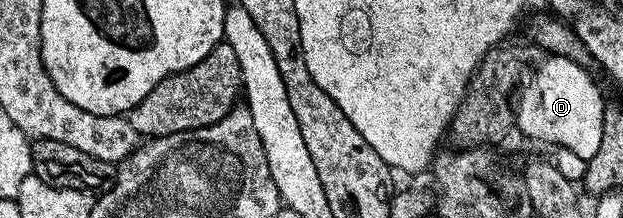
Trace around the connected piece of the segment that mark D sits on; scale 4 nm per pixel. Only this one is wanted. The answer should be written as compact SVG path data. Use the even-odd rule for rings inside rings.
M551 55L543 58L533 72L534 84L530 92L522 99L522 104L516 107L516 127L519 132L523 131L530 139L539 139L542 143L555 143L566 151L571 151L579 161L591 159L600 149L600 137L602 136L602 109L604 98L602 91L594 84L591 72L579 63L572 62L559 55Z

